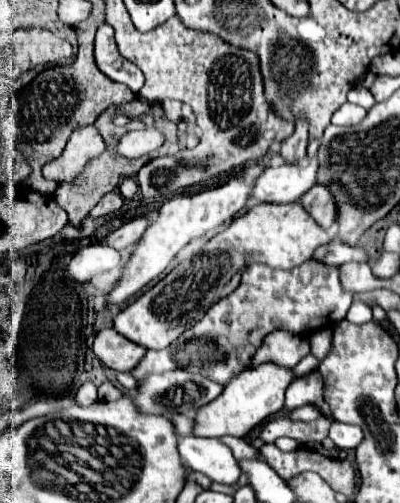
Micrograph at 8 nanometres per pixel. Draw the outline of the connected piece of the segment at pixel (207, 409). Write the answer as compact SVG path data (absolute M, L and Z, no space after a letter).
M261 363L249 371L243 371L241 375L233 377L223 393L213 401L201 407L197 411L195 421L195 435L201 437L245 437L253 427L257 427L261 421L265 421L269 415L275 415L283 407L283 395L289 383L295 379L295 373L287 367L281 367L277 363Z

